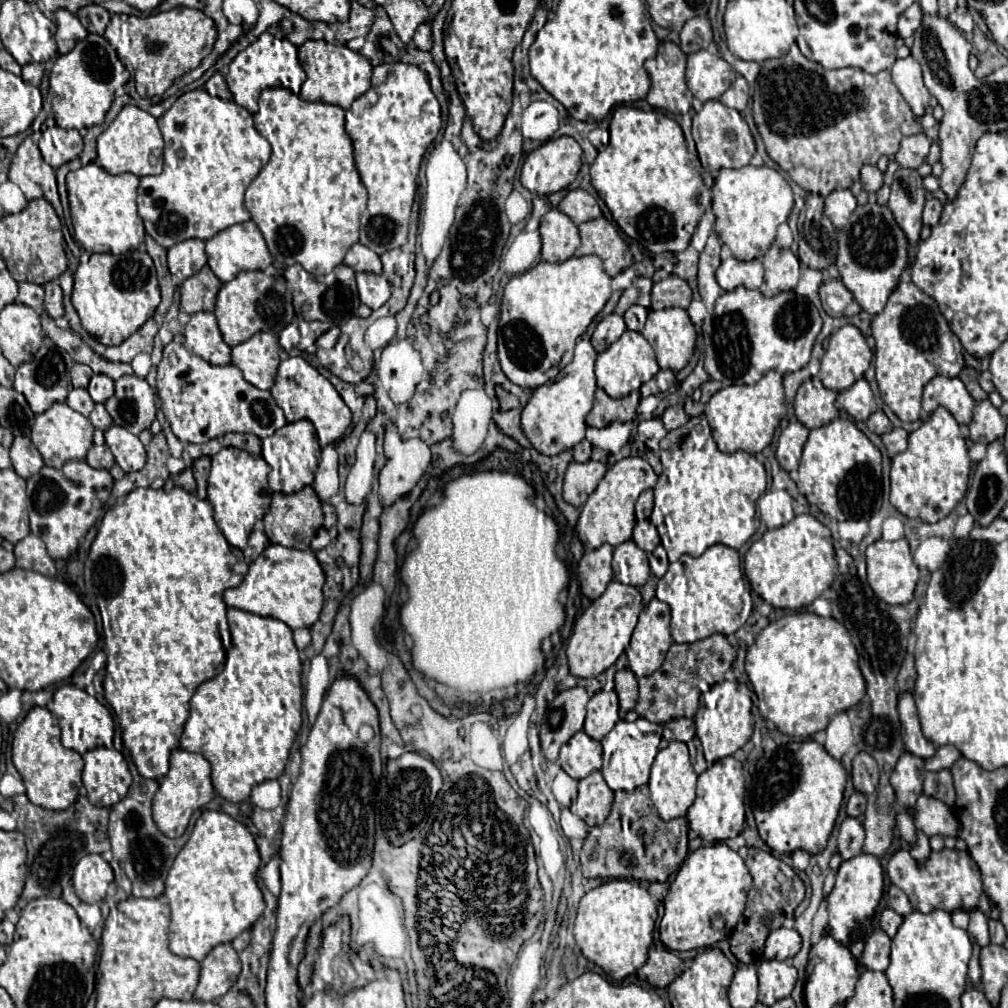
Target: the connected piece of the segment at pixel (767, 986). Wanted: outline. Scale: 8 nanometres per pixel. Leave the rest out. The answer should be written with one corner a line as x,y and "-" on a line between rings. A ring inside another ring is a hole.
775,959
761,961
757,965
757,973
759,973
759,1001
769,1007
779,999
789,997
797,981
797,969
787,961

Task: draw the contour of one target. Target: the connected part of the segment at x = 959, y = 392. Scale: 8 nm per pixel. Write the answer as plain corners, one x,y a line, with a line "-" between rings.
935,375
923,389
923,409
927,413
935,407
945,407
959,423
969,423
973,405
975,401
959,377

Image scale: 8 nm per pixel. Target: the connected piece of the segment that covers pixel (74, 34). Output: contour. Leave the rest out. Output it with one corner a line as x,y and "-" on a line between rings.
59,9
55,11
55,25
57,25
57,33
55,33
55,41
57,41
57,51
59,53
69,53
77,41
87,37
87,29
79,23
79,19
65,11

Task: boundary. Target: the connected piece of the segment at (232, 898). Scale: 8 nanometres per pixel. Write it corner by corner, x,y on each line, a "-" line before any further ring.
203,811
197,819
193,833
185,847
179,851
167,879
165,897
171,907
169,925
169,949
179,957
191,957
203,961
203,957
219,943
231,943
239,933
249,929
265,909
261,889
257,887
255,875
259,869
259,851
249,829
221,811

